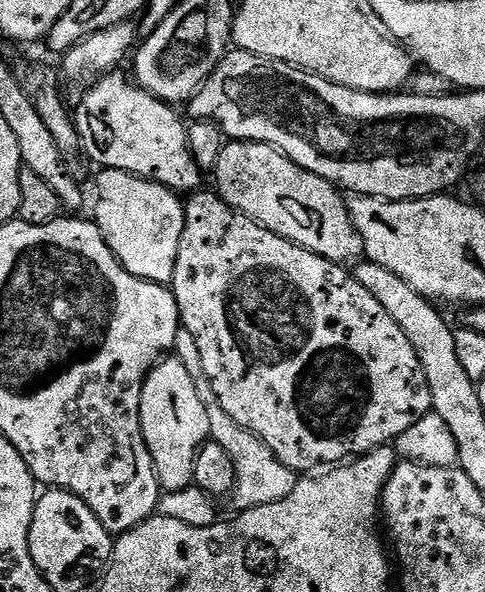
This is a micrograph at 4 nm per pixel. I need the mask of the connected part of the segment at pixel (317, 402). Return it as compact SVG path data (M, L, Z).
M190 192L189 201L187 197L184 202L183 239L179 239L179 255L175 259L171 288L183 328L195 335L199 359L211 383L211 391L215 391L223 411L227 411L235 423L256 433L260 441L267 443L279 463L294 471L313 471L316 465L333 467L354 455L364 455L375 447L393 443L403 431L430 413L433 407L431 387L427 387L427 375L423 375L423 363L419 363L419 355L415 347L411 347L411 339L399 331L399 323L387 315L383 303L376 301L375 295L371 295L371 291L367 291L367 287L363 287L350 270L348 273L344 264L329 261L304 245L297 245L286 237L267 231L259 222L230 207L216 192L201 192Z

